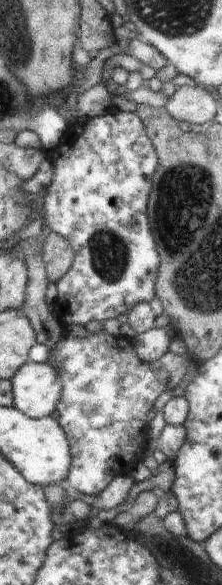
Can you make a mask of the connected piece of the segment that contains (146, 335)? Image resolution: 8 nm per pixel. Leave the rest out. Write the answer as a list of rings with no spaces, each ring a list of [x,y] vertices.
[[[153,328],[149,331],[137,334],[134,350],[143,364],[153,365],[163,355],[169,352],[169,343],[173,340],[173,332],[170,328]]]

